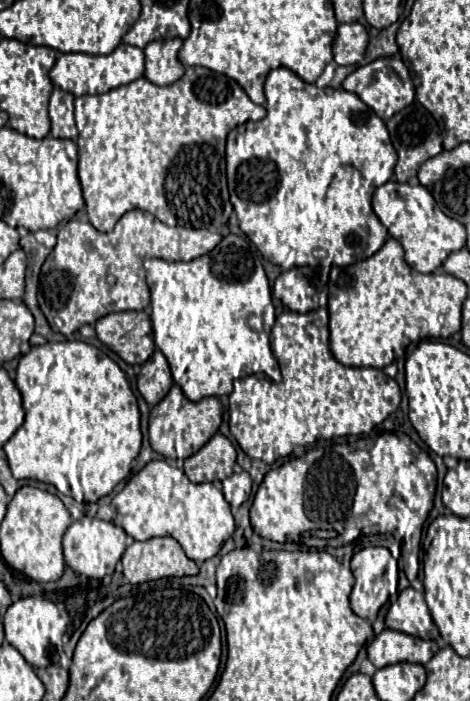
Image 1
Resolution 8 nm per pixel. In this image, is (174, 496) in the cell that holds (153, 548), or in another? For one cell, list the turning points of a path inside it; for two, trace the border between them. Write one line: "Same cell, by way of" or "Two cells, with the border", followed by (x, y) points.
Two cells, with the border (132, 540), (147, 541), (154, 537), (173, 537), (180, 543), (184, 553), (192, 561), (200, 565)

